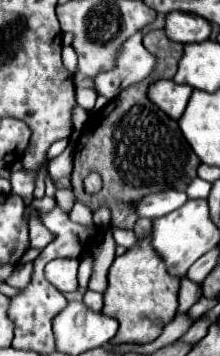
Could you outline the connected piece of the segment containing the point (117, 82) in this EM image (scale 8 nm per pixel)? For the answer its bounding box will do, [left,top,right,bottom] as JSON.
[95,32,155,100]

